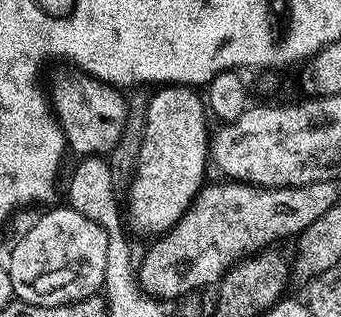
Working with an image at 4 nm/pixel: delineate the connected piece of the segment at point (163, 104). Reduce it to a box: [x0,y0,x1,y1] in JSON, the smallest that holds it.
[126,84,210,236]

